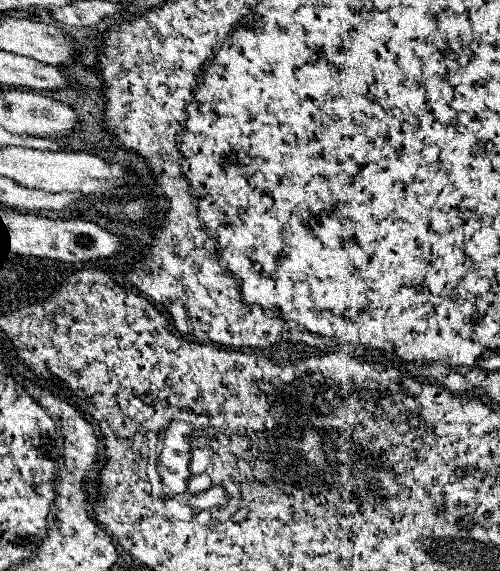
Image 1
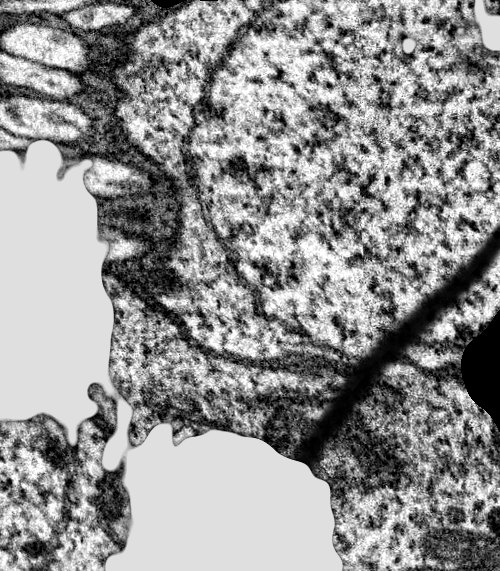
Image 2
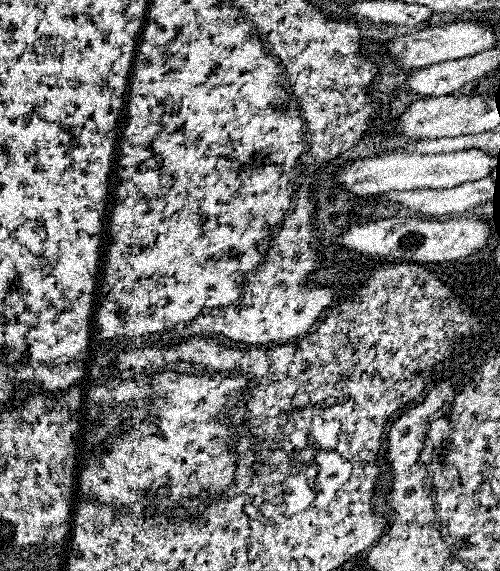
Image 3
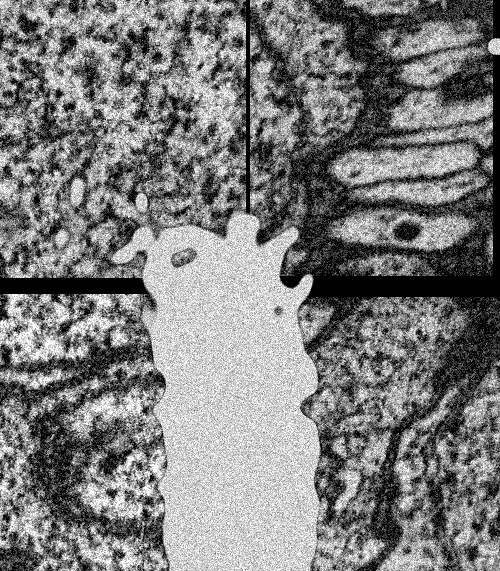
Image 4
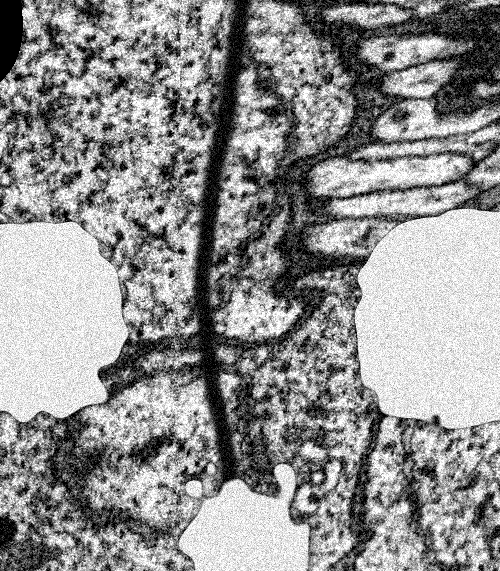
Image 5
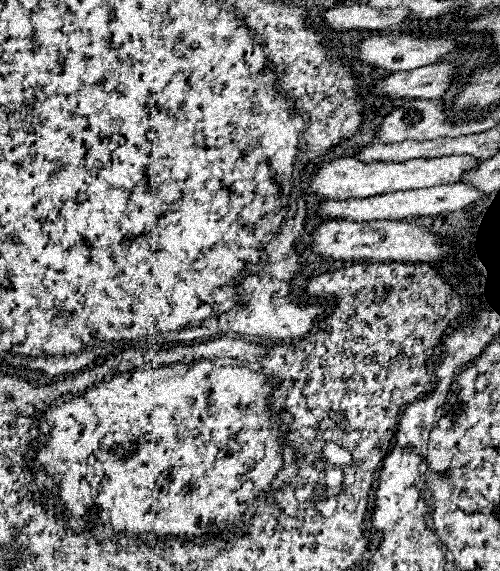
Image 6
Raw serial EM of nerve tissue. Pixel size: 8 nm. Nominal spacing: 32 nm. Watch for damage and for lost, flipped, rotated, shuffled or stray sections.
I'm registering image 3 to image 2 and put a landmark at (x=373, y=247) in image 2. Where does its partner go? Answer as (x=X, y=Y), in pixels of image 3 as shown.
(x=122, y=231)

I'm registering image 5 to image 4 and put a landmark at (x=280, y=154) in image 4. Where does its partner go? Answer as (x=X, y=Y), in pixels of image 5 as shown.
(x=268, y=163)

